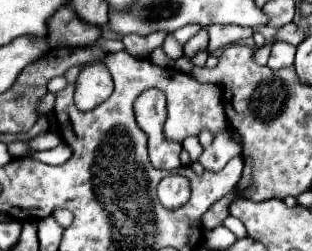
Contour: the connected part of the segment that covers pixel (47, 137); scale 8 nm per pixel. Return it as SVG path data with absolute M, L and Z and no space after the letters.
M45 132L45 134L39 134L37 138L31 138L27 144L31 146L31 150L51 150L57 144L61 144L61 138L53 132Z

